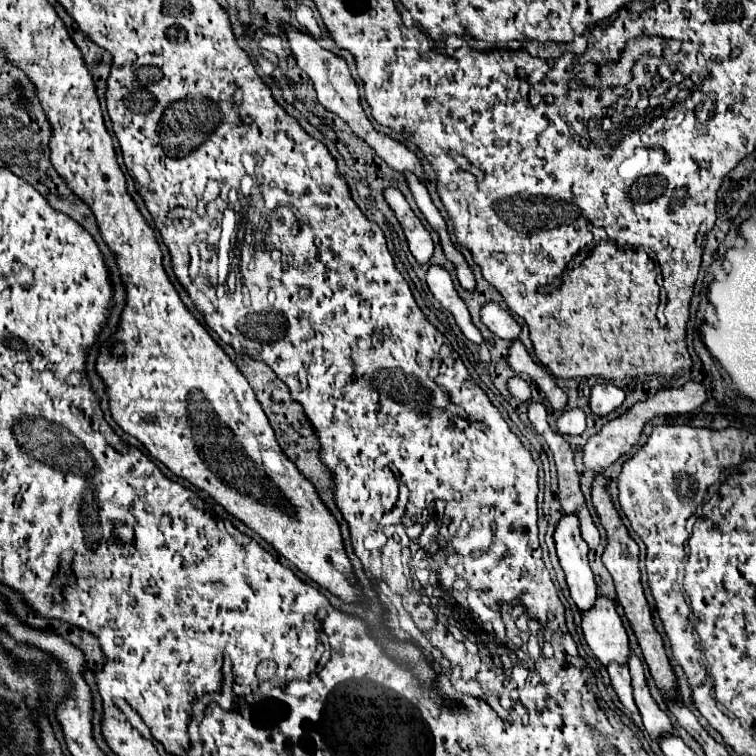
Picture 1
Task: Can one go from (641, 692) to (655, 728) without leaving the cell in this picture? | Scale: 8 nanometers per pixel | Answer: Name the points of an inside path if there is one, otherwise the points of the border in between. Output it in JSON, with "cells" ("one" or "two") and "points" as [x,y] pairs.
{"cells":"one","points":[[650,710]]}

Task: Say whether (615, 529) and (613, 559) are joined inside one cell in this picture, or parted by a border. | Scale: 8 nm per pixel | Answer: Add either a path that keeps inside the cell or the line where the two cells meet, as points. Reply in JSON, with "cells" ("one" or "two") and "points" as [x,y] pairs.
{"cells":"one","points":[[614,544]]}

